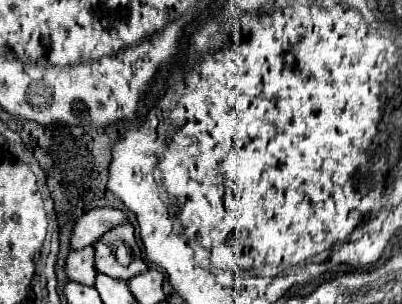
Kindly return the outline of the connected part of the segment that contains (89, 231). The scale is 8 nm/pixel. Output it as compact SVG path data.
M96 208L96 210L86 212L74 224L72 248L74 250L82 250L86 246L92 246L108 230L120 226L122 222L126 222L126 214L122 210L116 210L116 208Z

